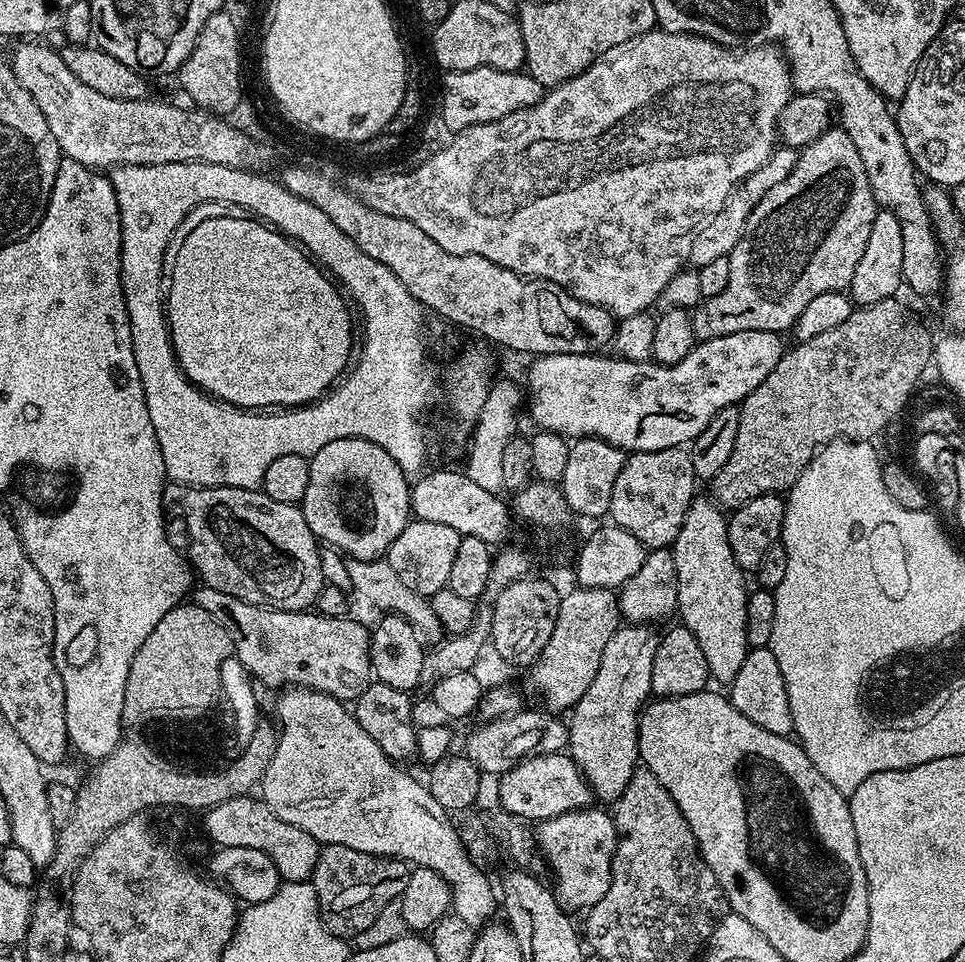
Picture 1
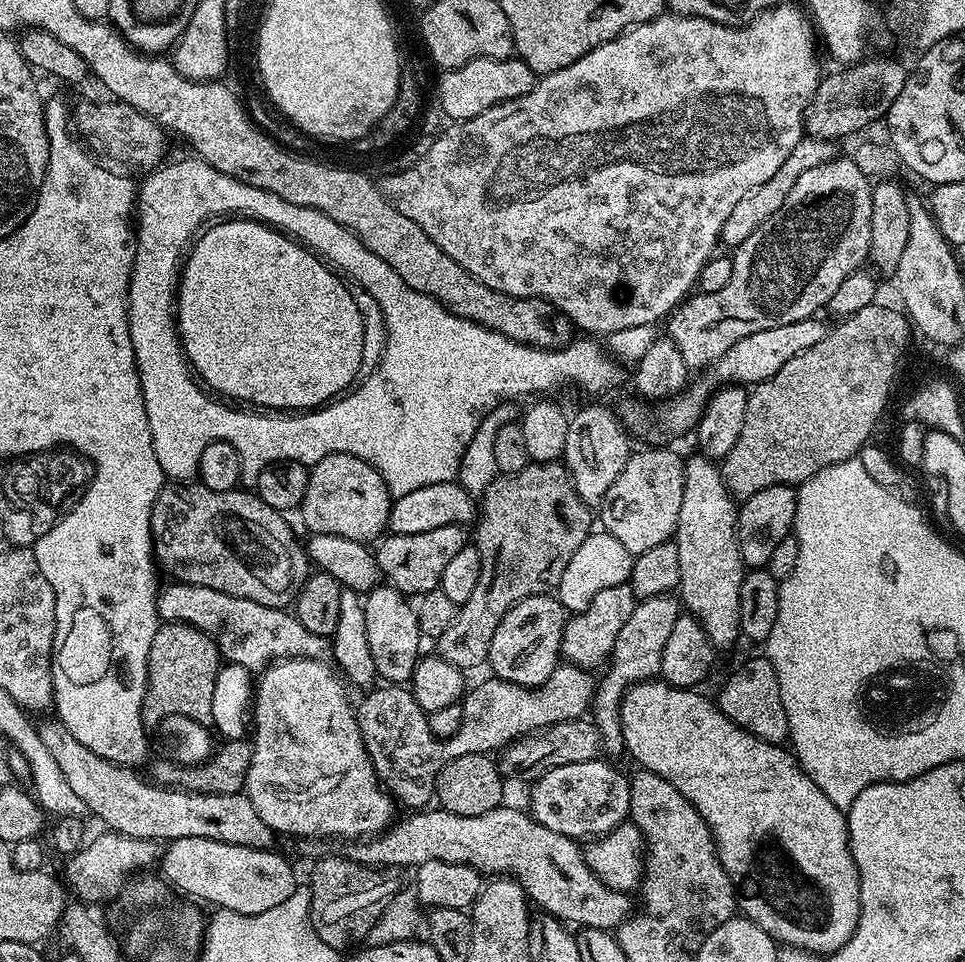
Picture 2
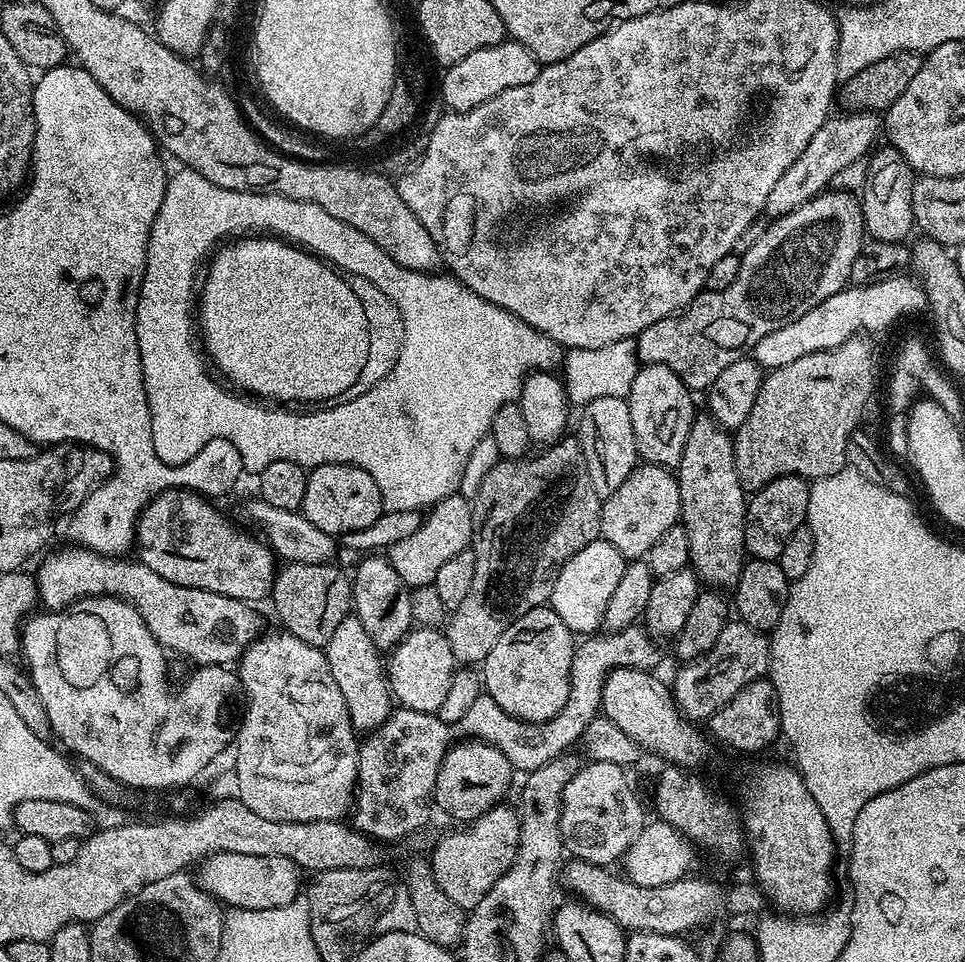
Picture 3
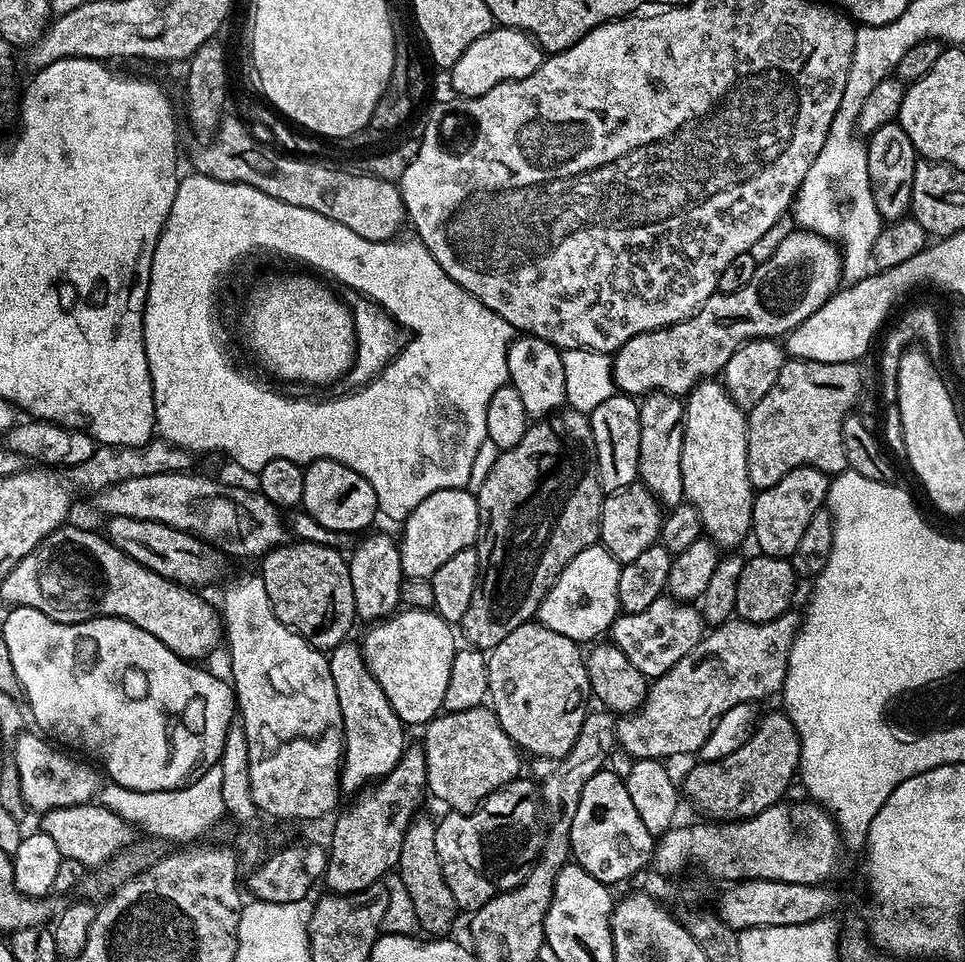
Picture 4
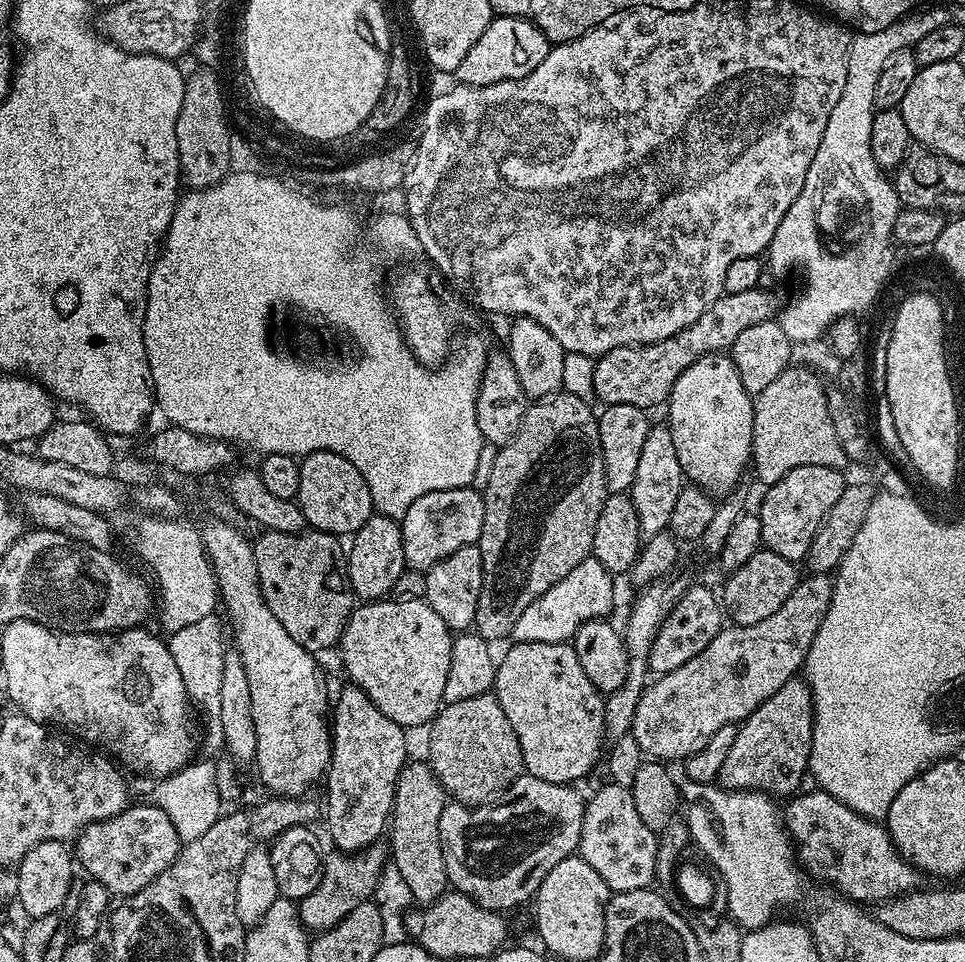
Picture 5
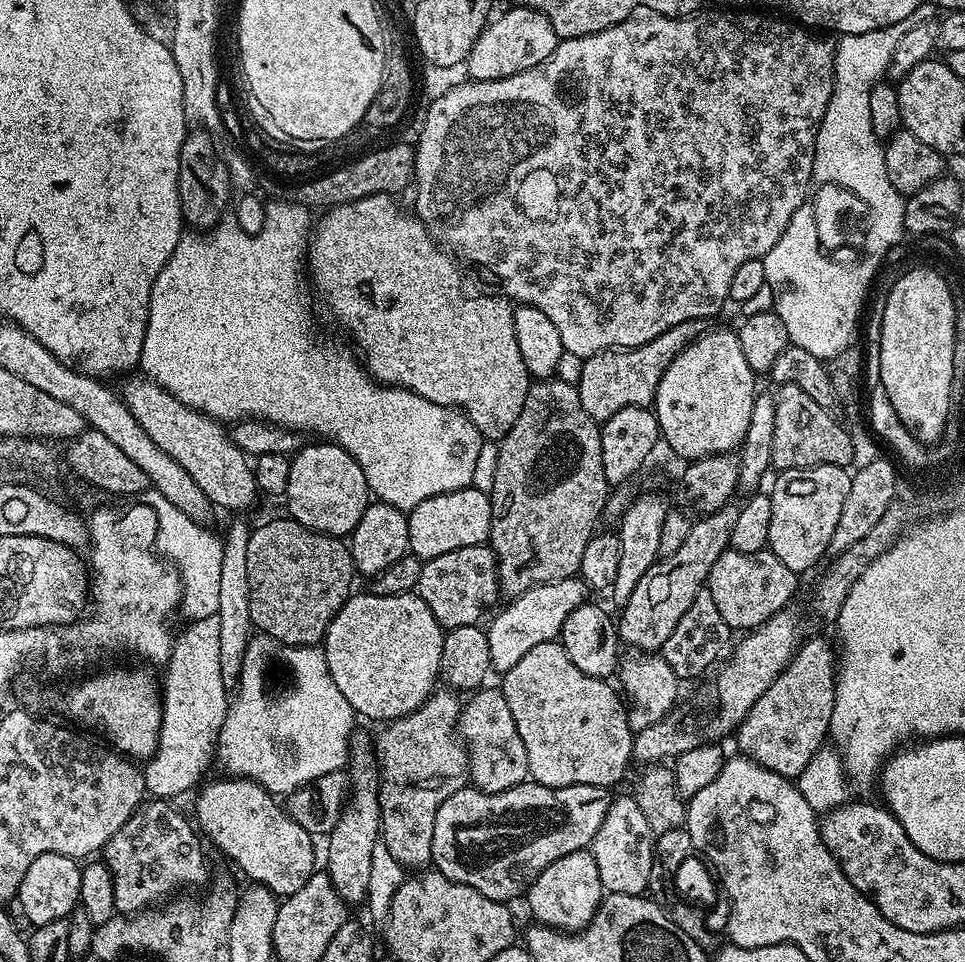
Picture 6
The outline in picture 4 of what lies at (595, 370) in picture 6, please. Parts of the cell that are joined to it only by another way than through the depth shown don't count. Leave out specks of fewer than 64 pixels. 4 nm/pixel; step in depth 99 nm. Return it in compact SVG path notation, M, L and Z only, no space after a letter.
M795 230L788 232L776 244L776 249L765 260L761 259L754 270L754 278L742 290L722 292L712 296L690 318L658 330L650 330L630 338L611 357L612 382L625 396L643 398L650 392L667 392L669 396L683 397L702 380L723 373L730 354L747 340L783 338L794 331L814 310L829 300L842 280L840 250L833 241L817 232Z

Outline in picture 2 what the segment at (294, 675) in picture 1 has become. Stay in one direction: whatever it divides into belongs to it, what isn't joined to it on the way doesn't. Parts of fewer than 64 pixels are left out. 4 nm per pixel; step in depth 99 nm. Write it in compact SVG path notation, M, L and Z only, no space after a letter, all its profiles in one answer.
M172 582L169 585L169 588L168 585L161 587L156 598L156 609L161 621L180 621L205 632L216 645L219 645L219 653L225 661L251 670L263 670L277 660L320 658L324 656L323 652L326 652L325 637L310 634L310 630L306 630L306 626L302 626L302 622L298 622L291 611L258 606L258 602L250 602L246 598L234 598L230 594L222 594L218 590L210 590L210 586L183 582Z

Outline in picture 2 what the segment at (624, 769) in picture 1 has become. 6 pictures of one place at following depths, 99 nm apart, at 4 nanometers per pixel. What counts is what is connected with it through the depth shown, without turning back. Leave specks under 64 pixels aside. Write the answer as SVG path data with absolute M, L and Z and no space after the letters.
M665 594L651 596L637 603L635 610L626 618L626 626L618 630L618 638L612 647L612 655L607 661L608 673L599 677L596 694L592 698L591 707L596 708L594 723L600 735L600 746L605 753L625 751L620 725L620 703L625 692L635 684L660 676L662 666L662 649L670 638L670 629L682 614L682 605L675 595Z

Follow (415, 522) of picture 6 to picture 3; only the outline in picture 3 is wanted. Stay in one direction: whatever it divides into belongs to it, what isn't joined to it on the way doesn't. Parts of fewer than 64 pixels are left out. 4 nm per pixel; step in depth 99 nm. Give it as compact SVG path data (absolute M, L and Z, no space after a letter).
M462 495L447 496L444 500L439 500L437 504L427 509L426 515L421 519L418 530L410 534L410 538L405 538L403 542L394 542L392 548L387 549L386 555L390 566L398 570L398 578L407 584L409 589L421 588L427 584L435 584L438 578L438 570L445 562L454 558L454 554L462 554L462 550L470 547L472 542L472 501Z

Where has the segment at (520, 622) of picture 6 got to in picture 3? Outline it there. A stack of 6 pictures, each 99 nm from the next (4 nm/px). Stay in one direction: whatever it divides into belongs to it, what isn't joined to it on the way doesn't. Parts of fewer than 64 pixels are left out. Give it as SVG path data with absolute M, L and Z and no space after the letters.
M602 538L582 546L582 550L574 554L574 558L564 563L554 582L550 606L558 614L558 618L566 622L566 626L572 633L592 634L603 625L606 606L618 582L622 582L625 567L626 561L623 554L613 544Z

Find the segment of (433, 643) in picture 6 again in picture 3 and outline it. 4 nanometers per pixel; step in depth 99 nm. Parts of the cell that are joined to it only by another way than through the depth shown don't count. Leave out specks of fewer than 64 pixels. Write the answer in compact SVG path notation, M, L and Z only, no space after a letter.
M413 627L412 631L391 649L389 656L392 657L387 657L386 673L395 703L410 710L439 713L442 701L450 691L450 678L458 667L447 635L440 628Z

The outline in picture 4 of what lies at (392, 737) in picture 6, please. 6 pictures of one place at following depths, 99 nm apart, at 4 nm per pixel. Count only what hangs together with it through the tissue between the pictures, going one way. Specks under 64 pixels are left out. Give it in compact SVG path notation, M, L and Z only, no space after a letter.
M417 818L412 821L402 838L402 854L398 865L398 875L414 901L414 911L418 914L418 922L425 933L440 938L452 928L458 909L454 902L454 894L450 894L450 886L446 886L446 878L442 874L442 862L438 862L438 850L434 846L434 834L437 821Z

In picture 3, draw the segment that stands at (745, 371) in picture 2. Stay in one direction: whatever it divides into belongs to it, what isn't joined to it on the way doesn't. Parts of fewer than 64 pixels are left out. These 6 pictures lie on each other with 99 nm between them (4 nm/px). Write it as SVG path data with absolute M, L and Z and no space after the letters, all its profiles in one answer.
M911 275L892 276L877 284L858 284L843 288L838 294L830 294L826 302L806 310L802 318L794 318L786 326L766 334L759 340L754 349L754 359L761 368L771 370L786 366L806 354L825 352L834 346L842 346L848 339L857 334L873 334L899 322L903 316L922 308L923 289Z

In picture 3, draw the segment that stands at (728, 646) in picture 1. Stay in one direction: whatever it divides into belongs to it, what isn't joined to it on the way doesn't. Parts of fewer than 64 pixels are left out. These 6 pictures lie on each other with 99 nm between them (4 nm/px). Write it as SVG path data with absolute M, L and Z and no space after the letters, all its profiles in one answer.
M707 414L697 415L692 423L686 450L682 450L680 514L690 540L690 567L712 590L735 589L746 563L744 510L746 493L734 466L733 437Z

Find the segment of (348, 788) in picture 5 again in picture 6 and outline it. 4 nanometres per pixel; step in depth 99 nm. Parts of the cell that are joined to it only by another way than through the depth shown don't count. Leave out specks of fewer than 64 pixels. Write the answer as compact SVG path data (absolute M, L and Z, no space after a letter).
M360 736L355 737L350 745L350 793L346 807L335 824L335 828L327 835L328 865L326 870L332 880L332 885L338 890L339 896L350 906L361 904L367 899L370 886L370 869L373 866L374 846L380 842L380 797L379 769L375 761L375 751L371 743Z

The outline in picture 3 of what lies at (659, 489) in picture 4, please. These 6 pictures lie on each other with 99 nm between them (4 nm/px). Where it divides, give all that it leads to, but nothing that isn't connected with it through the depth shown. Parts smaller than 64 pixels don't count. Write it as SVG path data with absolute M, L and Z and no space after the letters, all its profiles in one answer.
M641 363L626 399L630 406L630 422L634 425L637 457L645 464L679 469L682 450L686 450L686 438L690 438L692 423L698 415L696 404L692 401L692 389L687 388L670 366Z

